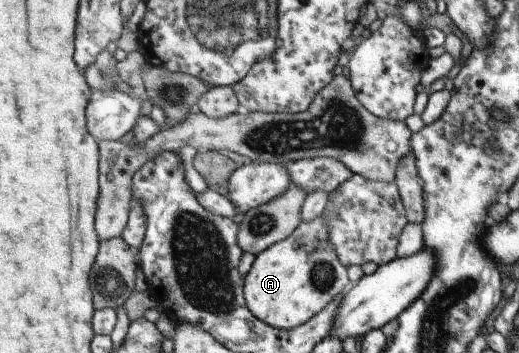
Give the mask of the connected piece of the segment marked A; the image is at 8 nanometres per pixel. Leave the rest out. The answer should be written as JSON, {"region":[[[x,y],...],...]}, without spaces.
{"region":[[[322,216],[303,221],[294,234],[279,241],[257,255],[252,269],[245,277],[246,305],[258,319],[281,330],[291,330],[316,317],[338,294],[346,292],[352,285],[348,280],[348,269],[337,254],[329,237],[329,221]]]}

